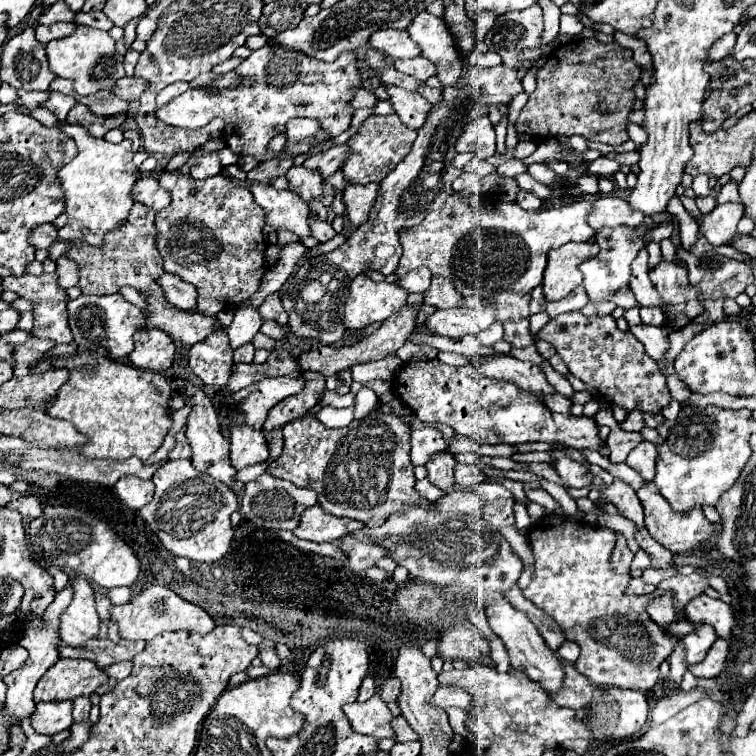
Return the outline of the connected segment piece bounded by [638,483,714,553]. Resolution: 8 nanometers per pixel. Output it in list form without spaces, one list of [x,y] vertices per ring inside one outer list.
[[[646,483],[646,485],[638,491],[638,499],[640,499],[642,507],[644,507],[644,517],[646,517],[644,523],[646,523],[648,533],[650,533],[660,545],[664,545],[666,549],[670,549],[672,553],[686,553],[686,551],[698,547],[700,543],[708,541],[708,539],[712,537],[712,533],[714,533],[714,525],[710,525],[710,523],[706,521],[706,517],[702,515],[702,509],[700,509],[700,507],[692,509],[692,513],[676,513],[676,511],[668,505],[668,501],[666,501],[664,497],[660,497],[658,489],[656,489],[652,483]]]

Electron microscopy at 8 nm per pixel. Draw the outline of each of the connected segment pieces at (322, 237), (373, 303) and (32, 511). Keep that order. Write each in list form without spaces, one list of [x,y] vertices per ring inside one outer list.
[[[310,221],[310,229],[312,229],[312,237],[318,239],[320,243],[330,241],[336,235],[336,231],[328,221]]]
[[[364,273],[356,275],[350,283],[350,295],[346,299],[344,327],[358,331],[372,323],[384,323],[398,313],[408,299],[408,291],[398,283],[374,283]]]
[[[28,495],[28,497],[20,497],[20,499],[14,499],[6,505],[8,509],[16,509],[24,519],[36,519],[42,515],[42,505],[38,501],[36,495]]]

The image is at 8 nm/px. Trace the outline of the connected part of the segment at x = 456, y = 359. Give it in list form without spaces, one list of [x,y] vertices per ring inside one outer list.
[[[438,353],[438,359],[442,363],[448,363],[448,365],[466,365],[470,363],[470,359],[466,355],[458,355],[458,353]]]

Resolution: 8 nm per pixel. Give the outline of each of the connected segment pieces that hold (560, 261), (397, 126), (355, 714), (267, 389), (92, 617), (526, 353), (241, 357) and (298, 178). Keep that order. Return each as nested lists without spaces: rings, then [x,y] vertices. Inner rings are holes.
[[[564,243],[548,253],[548,265],[544,271],[544,297],[556,301],[566,297],[572,289],[582,283],[582,273],[578,271],[580,261],[596,255],[596,243]]]
[[[392,113],[392,115],[370,115],[362,123],[362,127],[356,131],[356,135],[348,141],[348,145],[350,145],[350,157],[342,165],[344,177],[348,181],[352,181],[352,183],[382,181],[410,153],[414,139],[416,139],[416,131],[408,129],[396,117],[396,113]]]
[[[376,695],[364,703],[348,703],[342,707],[344,715],[348,717],[352,729],[362,735],[372,735],[374,739],[394,739],[396,733],[390,725],[392,713],[388,705]]]
[[[290,375],[264,377],[260,381],[258,391],[252,393],[252,395],[248,395],[238,409],[246,415],[248,425],[252,425],[256,429],[262,429],[268,411],[276,403],[280,403],[282,399],[300,393],[304,389],[304,385],[306,385],[304,375],[300,375],[300,377],[290,377]]]
[[[74,577],[74,599],[60,617],[60,637],[70,647],[84,647],[98,635],[98,613],[94,605],[94,589],[86,577]]]
[[[532,343],[532,345],[528,345],[528,347],[524,347],[524,349],[516,349],[514,351],[514,347],[512,347],[512,351],[510,351],[512,355],[516,355],[516,359],[522,359],[522,361],[530,361],[530,363],[542,363],[544,359],[538,355],[538,351],[536,351],[536,345]]]
[[[246,343],[234,351],[234,363],[252,363],[252,357],[254,357],[252,343]]]
[[[292,165],[286,171],[286,179],[290,181],[294,193],[304,197],[306,203],[312,197],[320,197],[322,195],[322,177],[320,177],[318,171],[306,169],[304,165]]]

